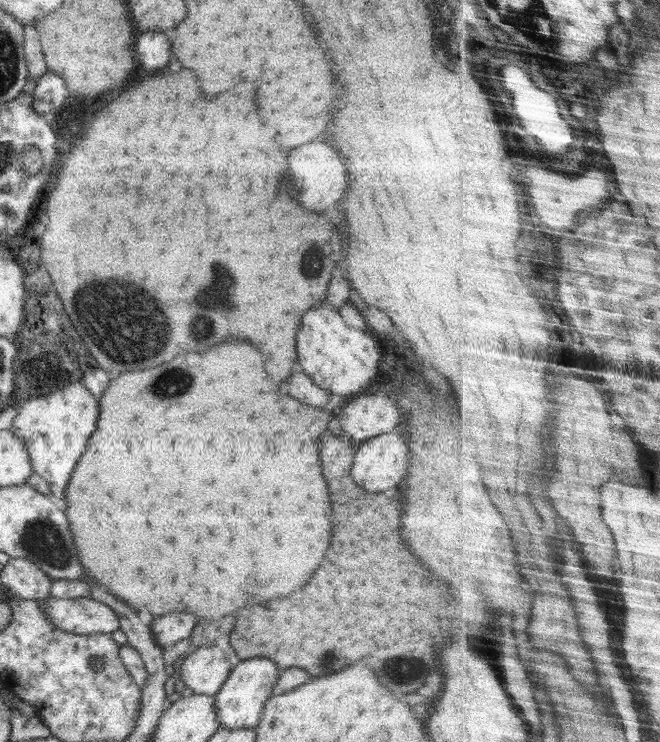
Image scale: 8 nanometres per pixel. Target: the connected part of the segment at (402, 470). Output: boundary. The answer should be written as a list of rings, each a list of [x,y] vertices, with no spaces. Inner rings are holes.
[[[399,430],[369,438],[358,445],[351,467],[351,476],[360,488],[370,492],[384,493],[392,487],[398,487],[408,475],[409,453],[407,436]]]

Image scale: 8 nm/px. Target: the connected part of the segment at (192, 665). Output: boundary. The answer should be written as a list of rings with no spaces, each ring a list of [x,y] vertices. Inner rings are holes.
[[[215,643],[199,646],[186,655],[180,666],[180,678],[193,694],[216,695],[228,680],[232,662]]]

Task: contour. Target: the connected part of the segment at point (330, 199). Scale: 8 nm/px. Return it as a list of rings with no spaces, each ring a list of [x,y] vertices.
[[[312,142],[298,146],[290,152],[290,180],[300,190],[298,200],[310,210],[324,210],[330,204],[338,204],[348,188],[348,168],[338,150],[326,142]]]

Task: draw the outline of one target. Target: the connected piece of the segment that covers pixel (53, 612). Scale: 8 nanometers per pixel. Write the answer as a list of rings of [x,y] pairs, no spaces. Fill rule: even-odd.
[[[90,597],[42,600],[42,607],[58,629],[76,634],[112,633],[120,628],[120,615]]]

